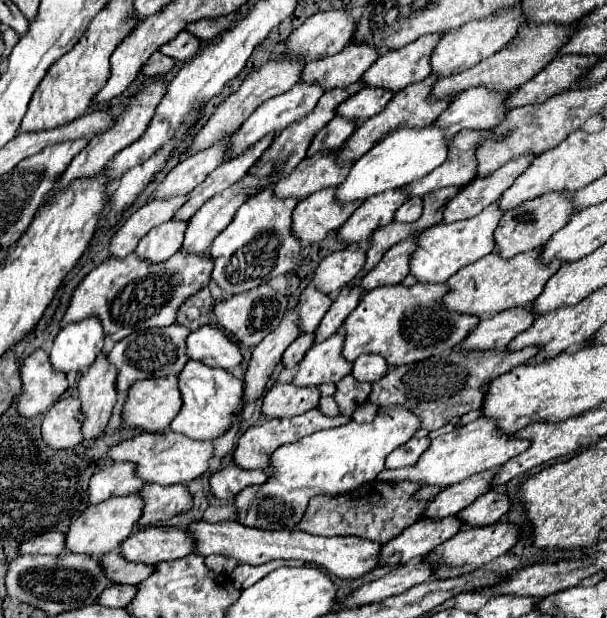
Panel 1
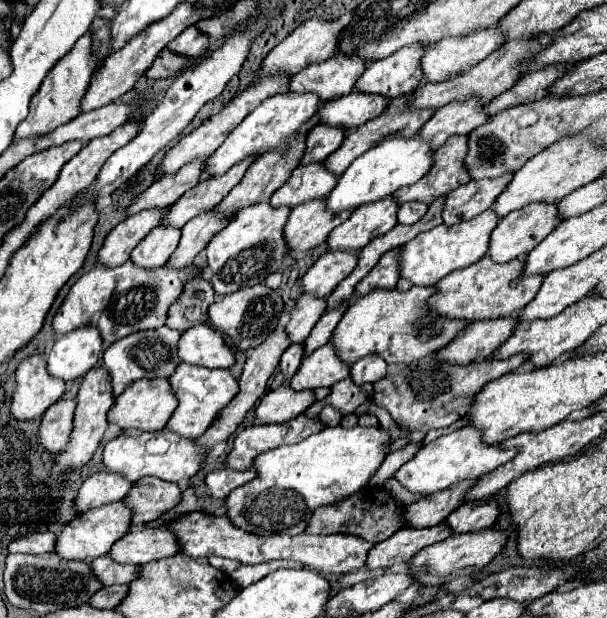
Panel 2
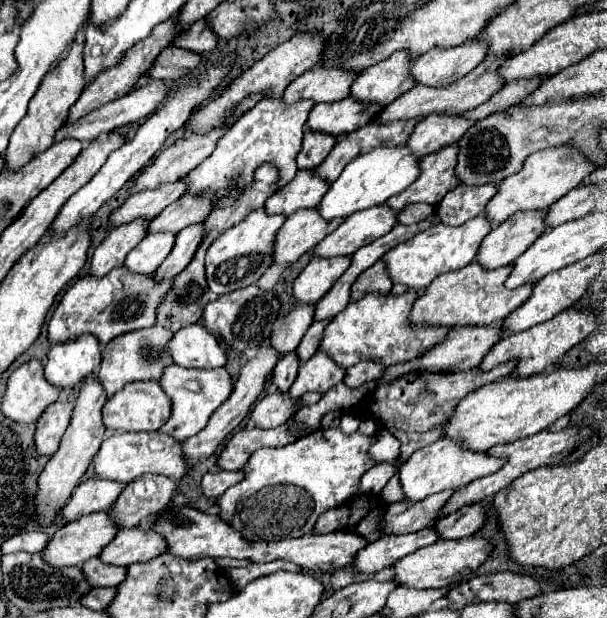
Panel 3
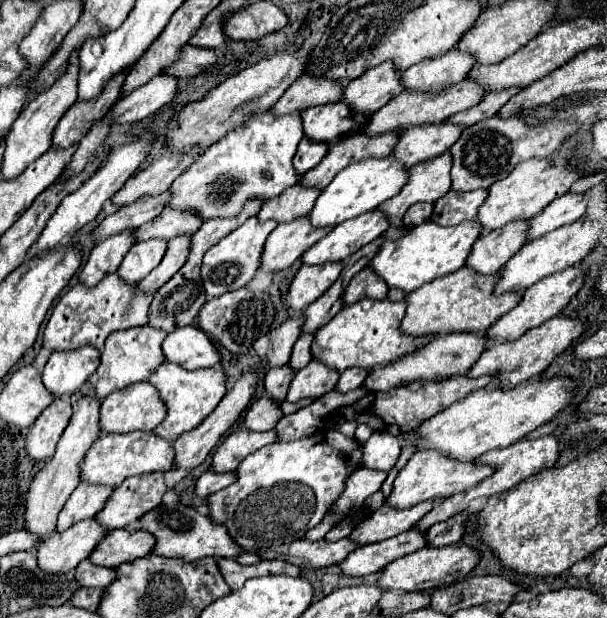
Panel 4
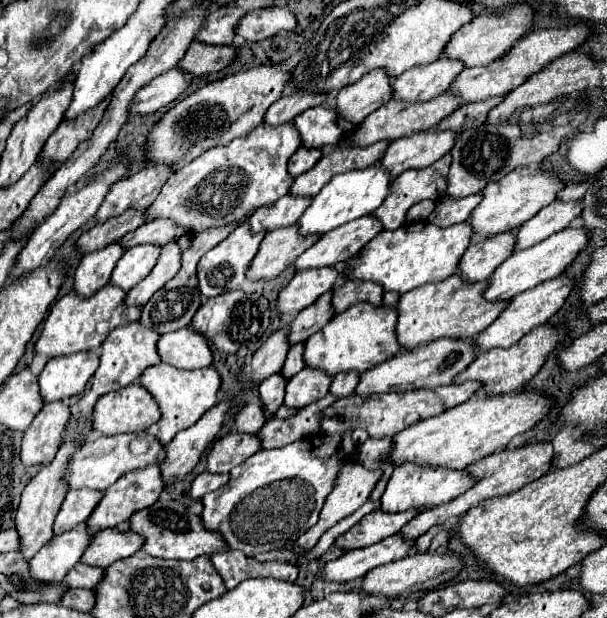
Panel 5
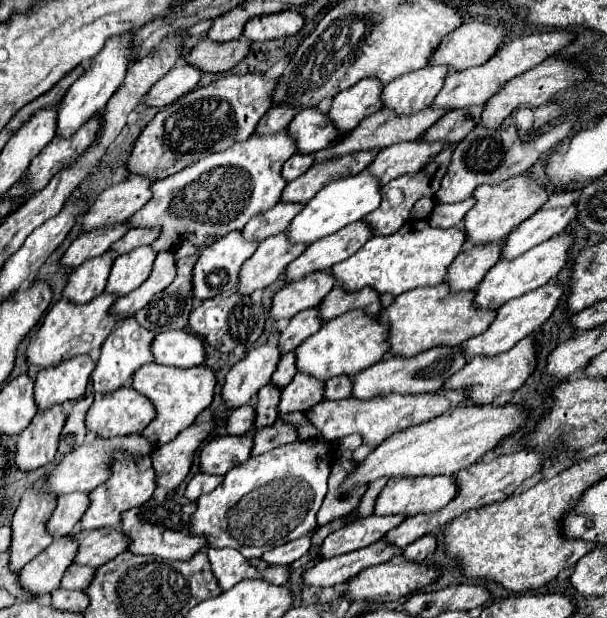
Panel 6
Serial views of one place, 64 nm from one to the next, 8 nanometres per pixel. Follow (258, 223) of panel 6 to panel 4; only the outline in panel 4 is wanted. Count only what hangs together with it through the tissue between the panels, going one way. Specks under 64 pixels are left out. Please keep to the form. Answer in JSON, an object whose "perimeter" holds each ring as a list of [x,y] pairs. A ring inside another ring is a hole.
{"perimeter":[[[294,184],[292,188],[288,188],[288,192],[284,192],[284,196],[276,196],[276,200],[268,200],[268,204],[262,204],[256,218],[260,222],[292,222],[312,210],[312,204],[316,202],[318,194],[320,192],[312,192],[312,188],[300,188],[300,184]]]}

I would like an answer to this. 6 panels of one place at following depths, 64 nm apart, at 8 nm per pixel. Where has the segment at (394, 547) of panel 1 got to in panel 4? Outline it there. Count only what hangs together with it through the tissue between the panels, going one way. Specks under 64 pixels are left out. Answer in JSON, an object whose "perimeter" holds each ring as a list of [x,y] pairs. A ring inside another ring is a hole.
{"perimeter":[[[408,530],[404,534],[398,534],[394,538],[388,538],[388,540],[376,542],[376,544],[358,546],[338,566],[344,576],[360,578],[366,574],[374,574],[374,572],[382,570],[386,564],[390,564],[402,556],[408,556],[424,546],[426,546],[424,534],[420,534],[416,530]]]}

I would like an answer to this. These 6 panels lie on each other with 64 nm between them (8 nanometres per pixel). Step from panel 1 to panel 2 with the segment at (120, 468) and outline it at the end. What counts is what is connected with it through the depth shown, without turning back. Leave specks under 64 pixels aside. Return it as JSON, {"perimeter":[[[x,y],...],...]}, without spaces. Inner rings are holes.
{"perimeter":[[[106,472],[88,476],[82,482],[82,486],[76,494],[76,500],[74,500],[76,514],[122,500],[128,494],[130,486],[132,486],[130,480],[122,480],[120,476],[108,476]]]}

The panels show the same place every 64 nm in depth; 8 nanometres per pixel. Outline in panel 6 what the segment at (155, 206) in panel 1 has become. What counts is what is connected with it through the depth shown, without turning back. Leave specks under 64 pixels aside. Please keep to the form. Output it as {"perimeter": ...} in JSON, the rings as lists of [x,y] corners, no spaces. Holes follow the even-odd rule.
{"perimeter":[[[104,252],[102,256],[86,260],[70,274],[62,290],[62,298],[70,300],[72,304],[88,304],[98,294],[102,294],[114,258],[116,256],[112,256],[112,252]]]}

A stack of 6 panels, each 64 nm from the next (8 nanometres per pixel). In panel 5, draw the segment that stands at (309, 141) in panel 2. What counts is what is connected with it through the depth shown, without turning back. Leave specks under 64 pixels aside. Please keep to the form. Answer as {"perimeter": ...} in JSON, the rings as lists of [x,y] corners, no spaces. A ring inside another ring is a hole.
{"perimeter":[[[298,148],[296,154],[288,160],[288,174],[290,174],[292,178],[304,174],[306,170],[310,170],[310,168],[320,160],[320,156],[322,156],[322,154],[320,154],[320,150],[316,150],[316,148],[310,148],[310,150]]]}

